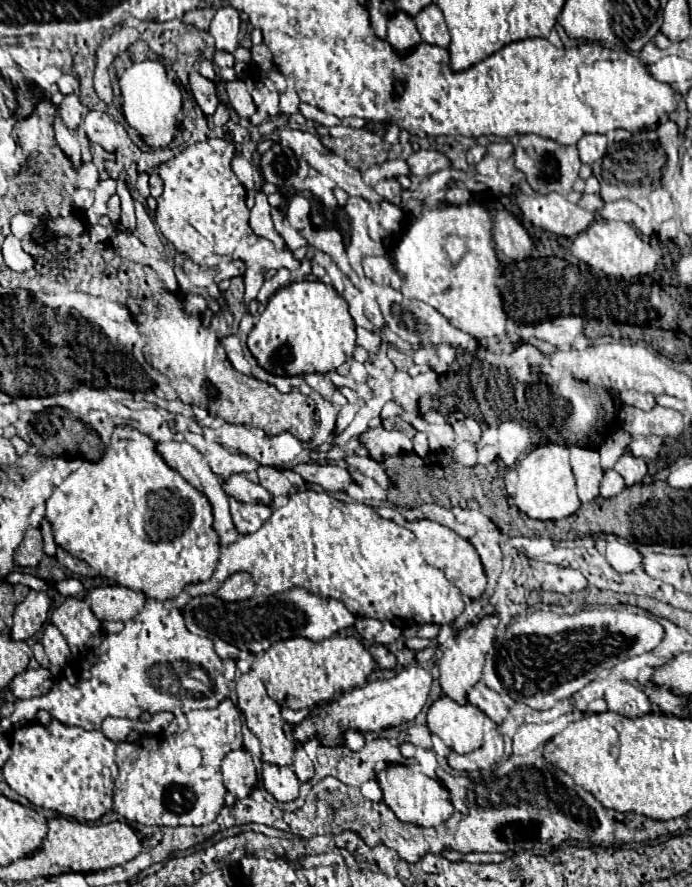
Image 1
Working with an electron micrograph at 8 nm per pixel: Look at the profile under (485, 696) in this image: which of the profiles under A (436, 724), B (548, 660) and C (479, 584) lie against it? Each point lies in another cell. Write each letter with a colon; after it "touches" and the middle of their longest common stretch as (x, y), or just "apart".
A: touches (480, 710)
B: touches (492, 690)
C: apart

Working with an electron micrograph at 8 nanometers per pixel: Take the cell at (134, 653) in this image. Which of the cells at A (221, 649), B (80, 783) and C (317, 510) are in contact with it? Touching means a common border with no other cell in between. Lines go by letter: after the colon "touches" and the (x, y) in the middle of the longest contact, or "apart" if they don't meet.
A: touches (216, 652)
B: touches (76, 726)
C: touches (176, 606)

